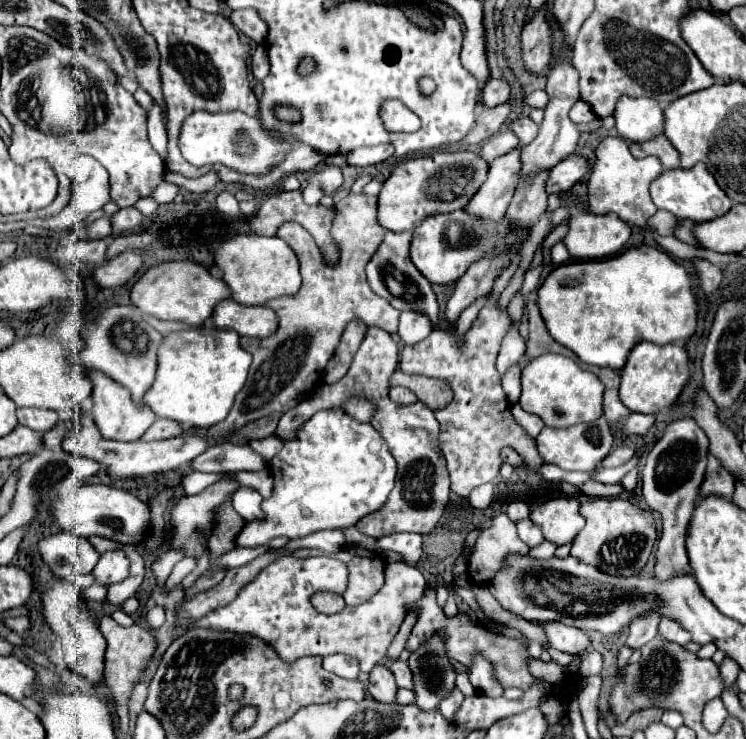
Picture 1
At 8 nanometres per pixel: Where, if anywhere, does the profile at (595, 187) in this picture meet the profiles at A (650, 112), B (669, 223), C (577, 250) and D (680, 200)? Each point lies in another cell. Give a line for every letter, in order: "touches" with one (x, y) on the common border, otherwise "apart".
A: touches (622, 138)
B: touches (649, 218)
C: touches (612, 214)
D: touches (649, 190)

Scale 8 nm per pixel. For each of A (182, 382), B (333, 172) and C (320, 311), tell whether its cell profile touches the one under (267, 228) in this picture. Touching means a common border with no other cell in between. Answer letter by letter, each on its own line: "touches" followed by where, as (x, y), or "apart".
A: apart
B: touches (307, 202)
C: touches (314, 240)

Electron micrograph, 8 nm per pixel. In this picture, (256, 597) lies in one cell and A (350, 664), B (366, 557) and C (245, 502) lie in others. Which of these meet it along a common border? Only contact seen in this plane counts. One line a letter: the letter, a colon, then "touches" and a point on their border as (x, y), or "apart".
A: touches (346, 654)
B: touches (375, 593)
C: apart

